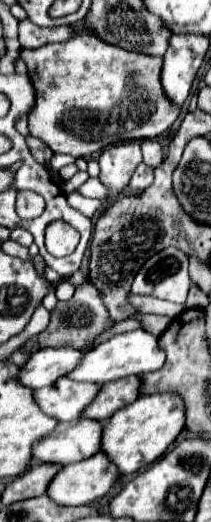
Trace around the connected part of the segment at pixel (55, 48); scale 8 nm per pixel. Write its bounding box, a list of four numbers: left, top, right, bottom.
[20,20,180,158]

